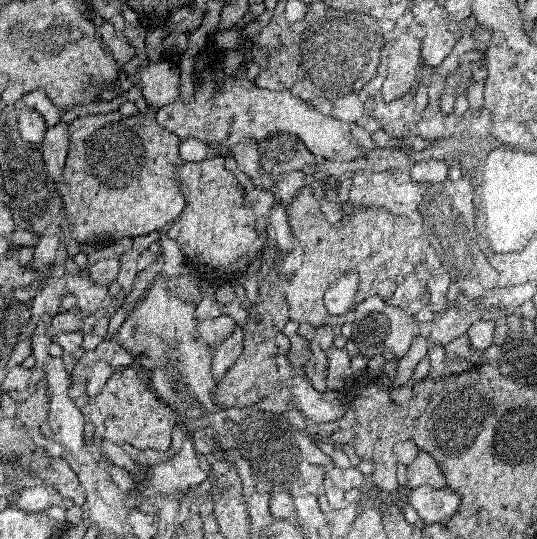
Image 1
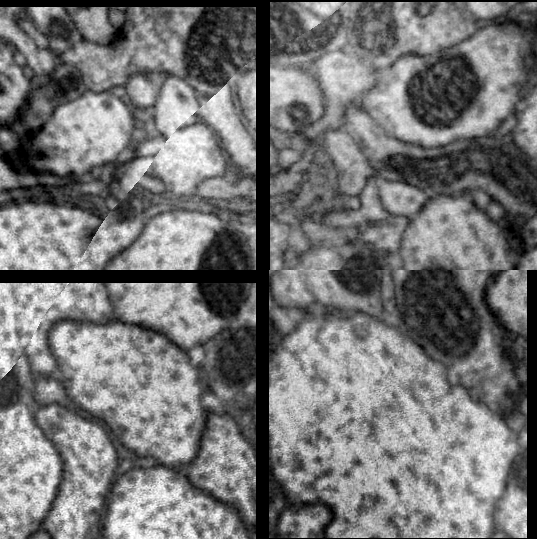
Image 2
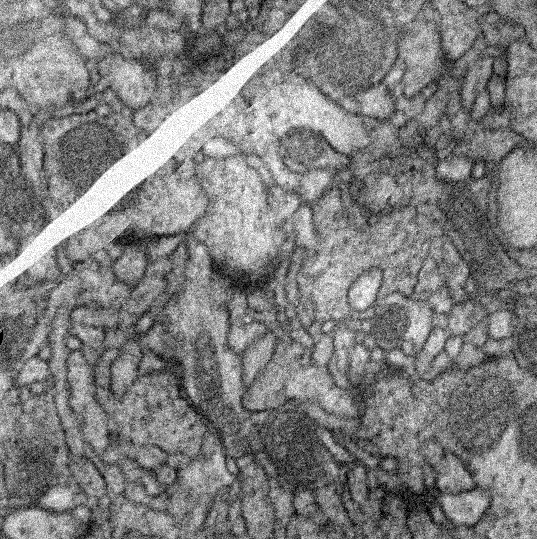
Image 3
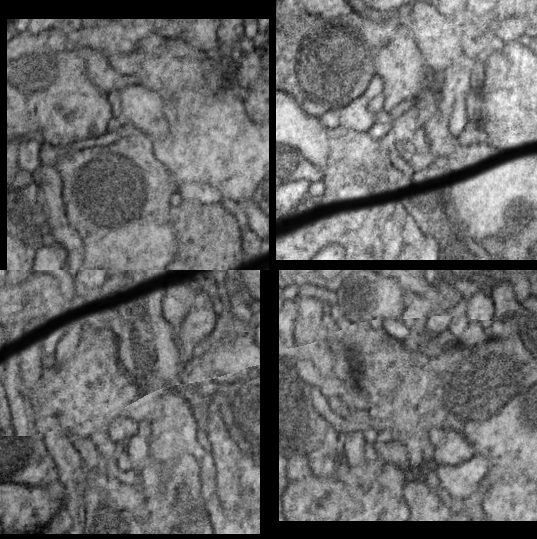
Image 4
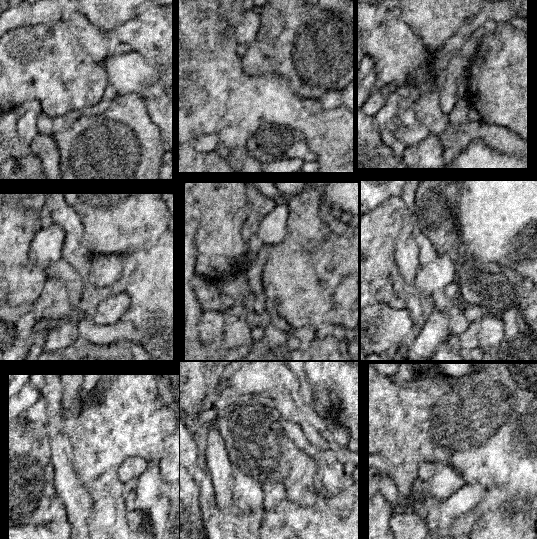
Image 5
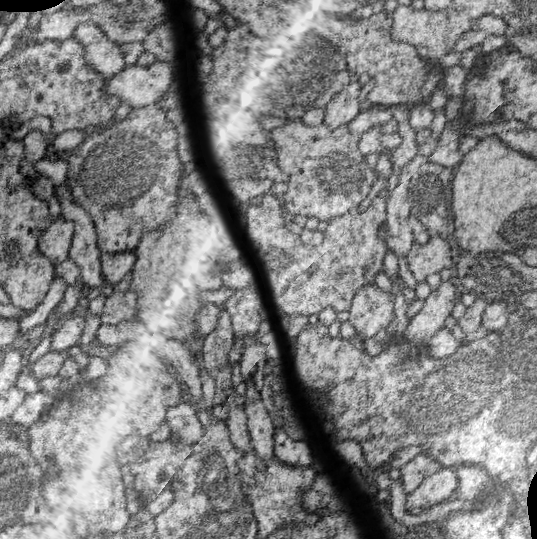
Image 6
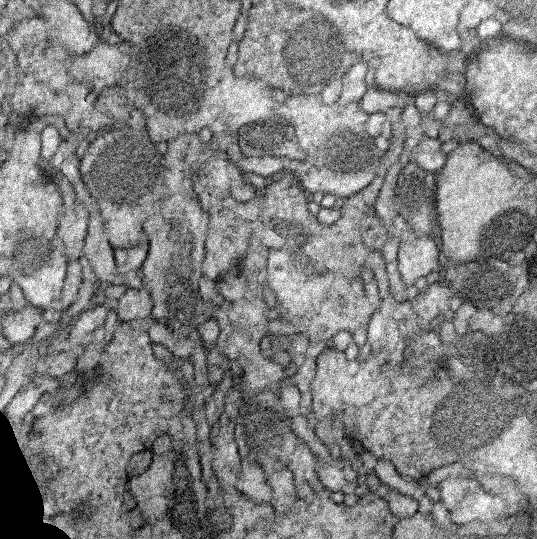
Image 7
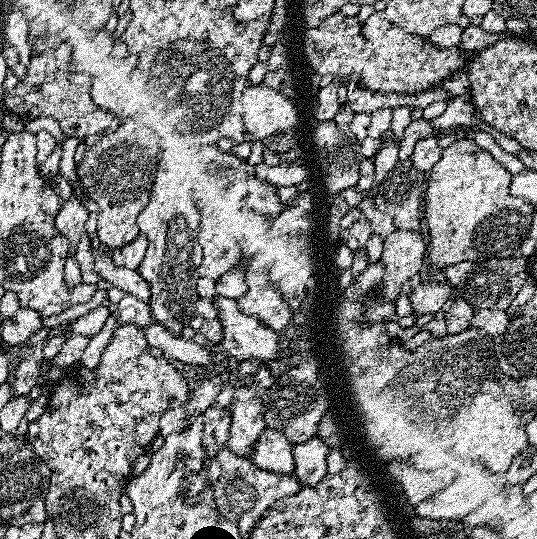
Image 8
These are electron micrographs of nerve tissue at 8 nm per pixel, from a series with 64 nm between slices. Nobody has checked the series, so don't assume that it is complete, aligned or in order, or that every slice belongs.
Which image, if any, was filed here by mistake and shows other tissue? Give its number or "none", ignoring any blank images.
2

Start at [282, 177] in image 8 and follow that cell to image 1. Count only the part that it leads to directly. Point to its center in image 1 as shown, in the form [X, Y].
[286, 191]

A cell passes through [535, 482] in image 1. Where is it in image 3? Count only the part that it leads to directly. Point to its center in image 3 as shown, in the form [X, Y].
[515, 434]

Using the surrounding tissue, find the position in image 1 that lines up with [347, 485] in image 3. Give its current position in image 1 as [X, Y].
[323, 486]

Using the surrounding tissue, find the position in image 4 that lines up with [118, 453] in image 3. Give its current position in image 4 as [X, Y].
[92, 426]

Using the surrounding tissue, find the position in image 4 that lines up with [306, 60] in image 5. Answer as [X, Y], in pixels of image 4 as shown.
[310, 77]

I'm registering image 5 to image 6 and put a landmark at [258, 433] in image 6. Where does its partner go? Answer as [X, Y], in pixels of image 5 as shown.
[215, 464]

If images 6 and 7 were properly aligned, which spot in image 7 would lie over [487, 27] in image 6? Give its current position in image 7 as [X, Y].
[483, 12]

